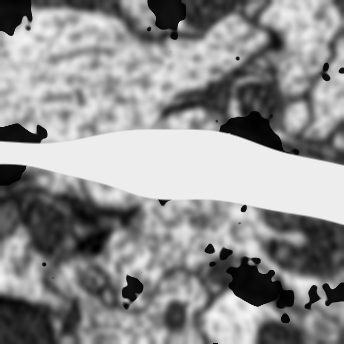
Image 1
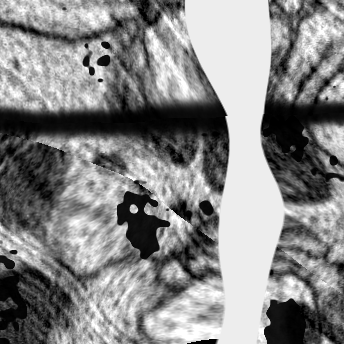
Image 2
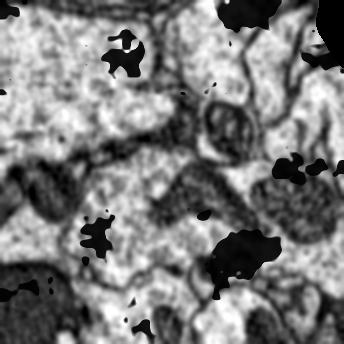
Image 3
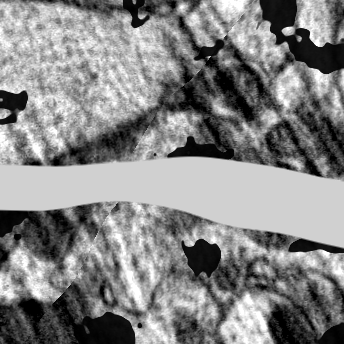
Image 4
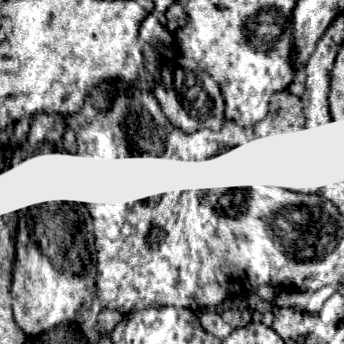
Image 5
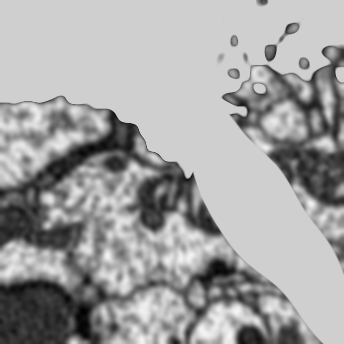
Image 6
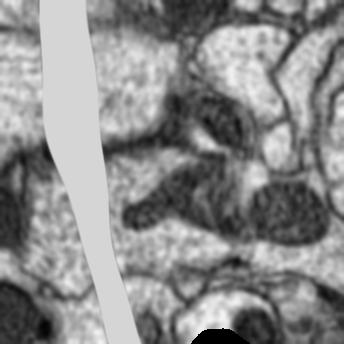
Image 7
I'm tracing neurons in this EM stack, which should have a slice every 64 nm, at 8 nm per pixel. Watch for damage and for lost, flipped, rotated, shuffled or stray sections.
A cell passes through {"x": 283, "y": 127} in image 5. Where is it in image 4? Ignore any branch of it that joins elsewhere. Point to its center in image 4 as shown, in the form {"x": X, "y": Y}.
{"x": 291, "y": 83}

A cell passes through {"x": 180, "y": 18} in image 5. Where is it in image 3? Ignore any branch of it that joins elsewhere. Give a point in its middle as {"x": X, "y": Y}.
{"x": 169, "y": 63}

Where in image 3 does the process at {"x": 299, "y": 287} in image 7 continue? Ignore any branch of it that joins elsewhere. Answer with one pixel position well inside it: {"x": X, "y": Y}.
{"x": 303, "y": 318}

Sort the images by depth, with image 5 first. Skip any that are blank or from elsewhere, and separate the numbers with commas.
5, 2, 6, 7, 3, 4, 1

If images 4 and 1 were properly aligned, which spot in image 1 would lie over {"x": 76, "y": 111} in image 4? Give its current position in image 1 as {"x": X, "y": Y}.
{"x": 84, "y": 125}

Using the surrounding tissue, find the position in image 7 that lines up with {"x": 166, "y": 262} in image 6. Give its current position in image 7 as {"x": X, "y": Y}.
{"x": 152, "y": 256}

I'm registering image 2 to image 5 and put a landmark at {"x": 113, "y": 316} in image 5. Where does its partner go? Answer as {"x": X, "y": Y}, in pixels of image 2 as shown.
{"x": 75, "y": 280}

